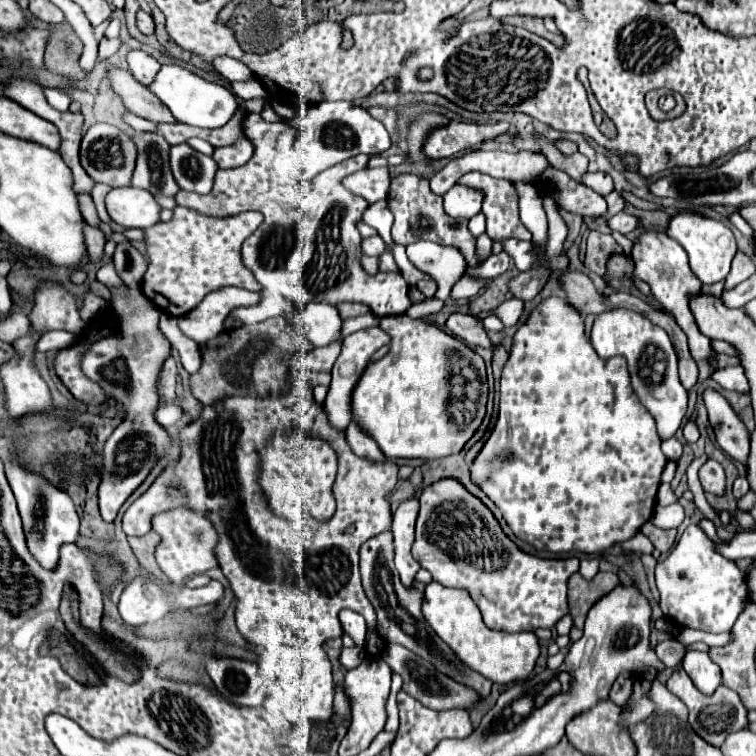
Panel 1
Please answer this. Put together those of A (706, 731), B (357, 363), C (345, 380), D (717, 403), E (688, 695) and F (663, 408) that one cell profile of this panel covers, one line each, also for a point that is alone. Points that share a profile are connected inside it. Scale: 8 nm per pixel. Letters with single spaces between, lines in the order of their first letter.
A E
B C
D
F

